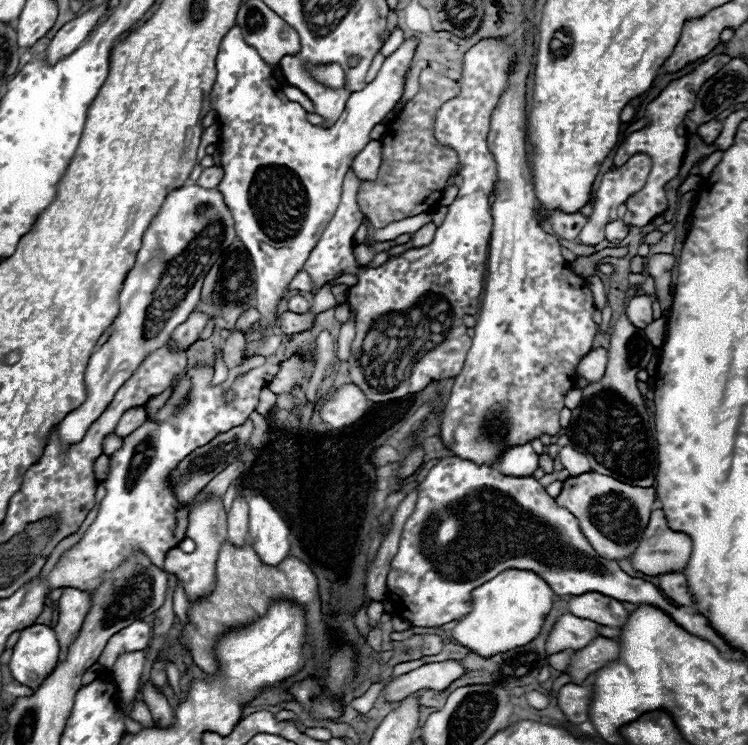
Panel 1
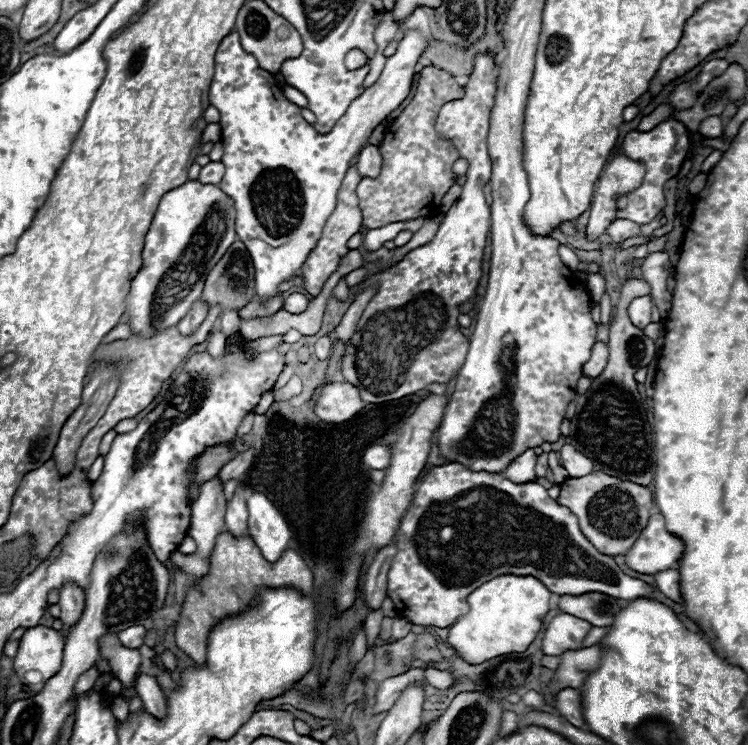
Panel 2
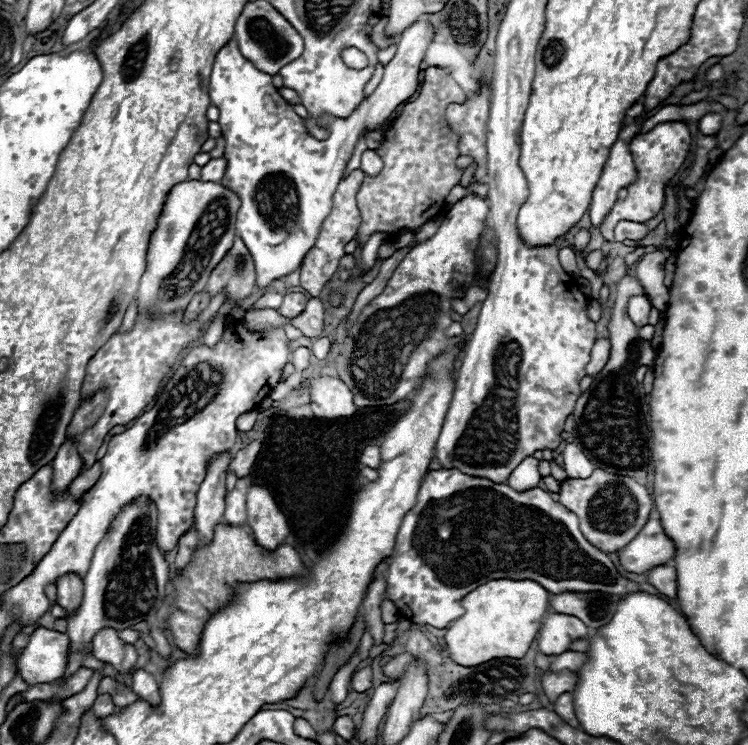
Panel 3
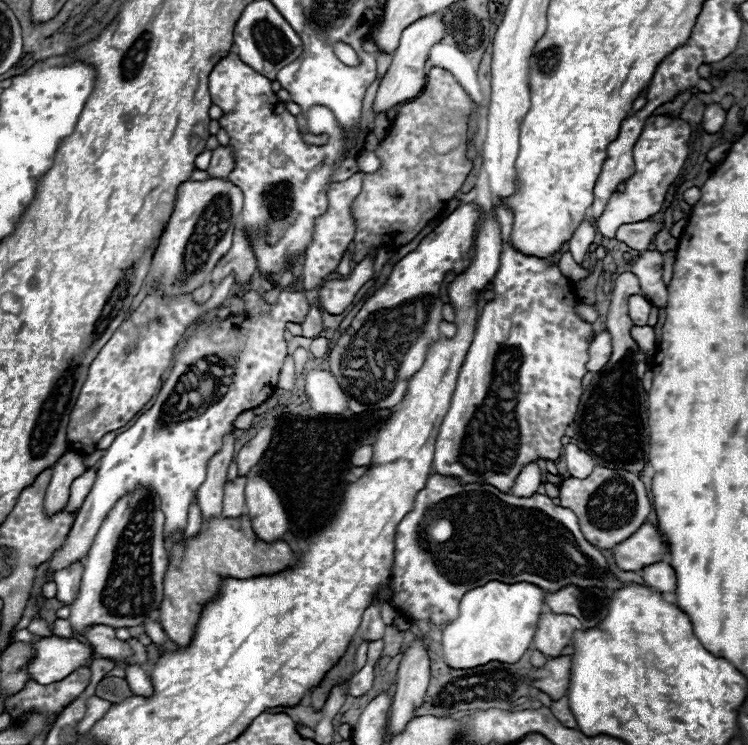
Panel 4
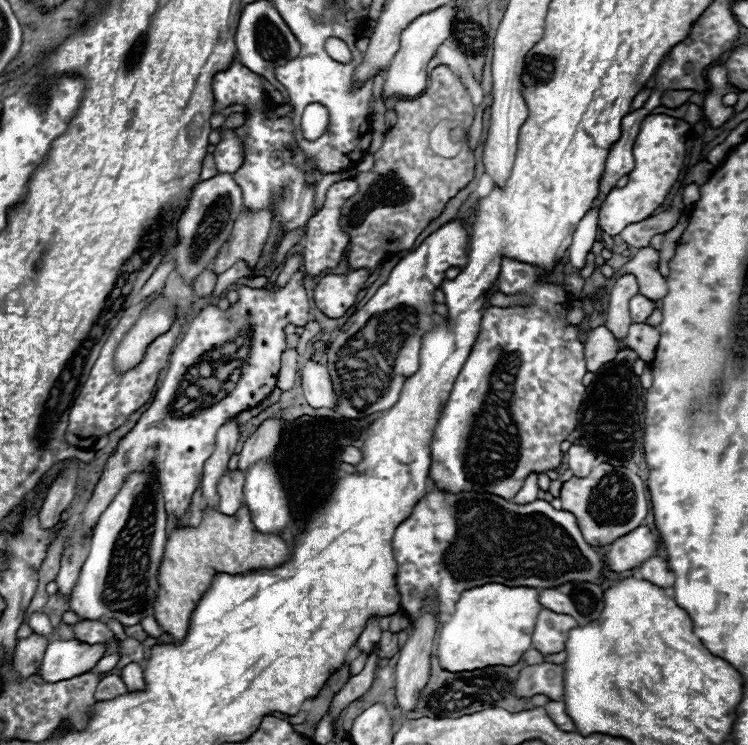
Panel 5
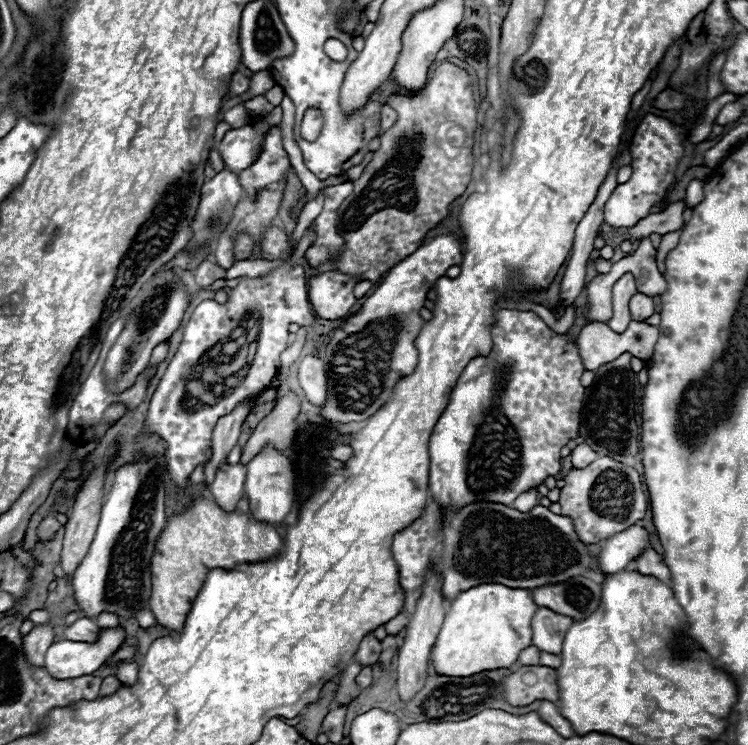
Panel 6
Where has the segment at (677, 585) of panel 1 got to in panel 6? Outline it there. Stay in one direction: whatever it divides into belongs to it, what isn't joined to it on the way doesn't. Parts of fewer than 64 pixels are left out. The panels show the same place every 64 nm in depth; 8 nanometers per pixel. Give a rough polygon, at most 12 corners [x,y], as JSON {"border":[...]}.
{"border":[[648,546],[634,568],[642,574],[670,582],[662,556]]}

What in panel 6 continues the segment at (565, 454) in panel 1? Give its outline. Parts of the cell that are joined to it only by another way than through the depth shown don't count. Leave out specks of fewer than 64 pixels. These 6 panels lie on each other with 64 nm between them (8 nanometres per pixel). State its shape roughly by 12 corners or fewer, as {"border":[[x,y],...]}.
{"border":[[578,444],[570,454],[574,468],[584,468],[596,454],[588,444]]}

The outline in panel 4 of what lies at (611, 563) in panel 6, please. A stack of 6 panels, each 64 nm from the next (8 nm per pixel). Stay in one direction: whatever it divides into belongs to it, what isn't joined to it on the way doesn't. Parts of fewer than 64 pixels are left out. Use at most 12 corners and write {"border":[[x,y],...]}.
{"border":[[642,524],[612,548],[626,572],[662,560],[668,546],[658,528]]}

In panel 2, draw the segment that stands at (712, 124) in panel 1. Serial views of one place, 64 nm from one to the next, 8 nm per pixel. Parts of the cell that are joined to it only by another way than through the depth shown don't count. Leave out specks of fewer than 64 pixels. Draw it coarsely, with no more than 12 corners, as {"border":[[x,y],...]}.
{"border":[[710,116],[700,122],[700,134],[716,138],[722,134],[722,120]]}

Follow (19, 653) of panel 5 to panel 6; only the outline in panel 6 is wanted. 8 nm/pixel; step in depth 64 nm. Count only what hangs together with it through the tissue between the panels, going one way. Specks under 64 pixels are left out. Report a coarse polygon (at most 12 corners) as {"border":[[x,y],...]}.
{"border":[[40,624],[24,636],[30,664],[42,666],[54,642],[54,624]]}

